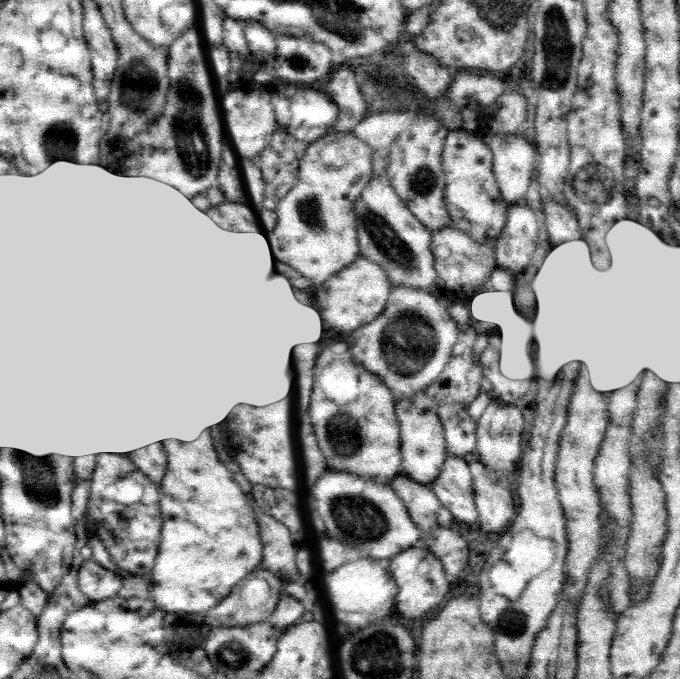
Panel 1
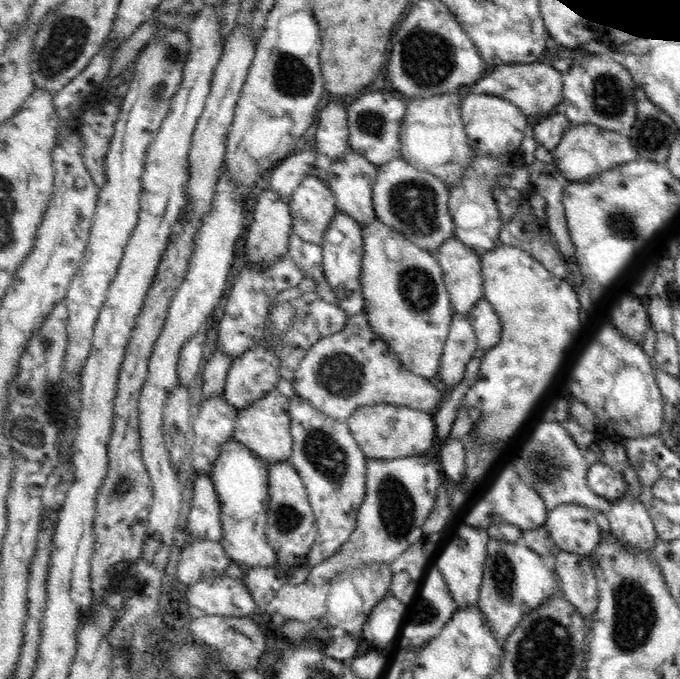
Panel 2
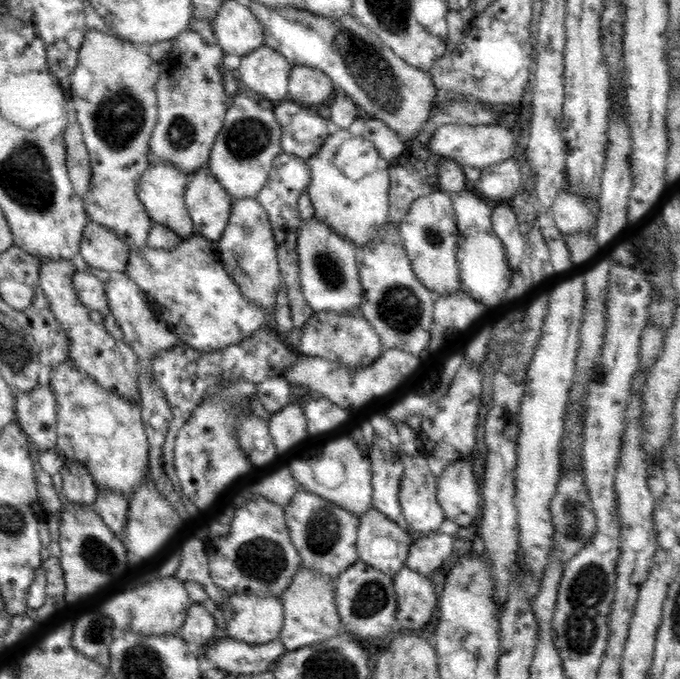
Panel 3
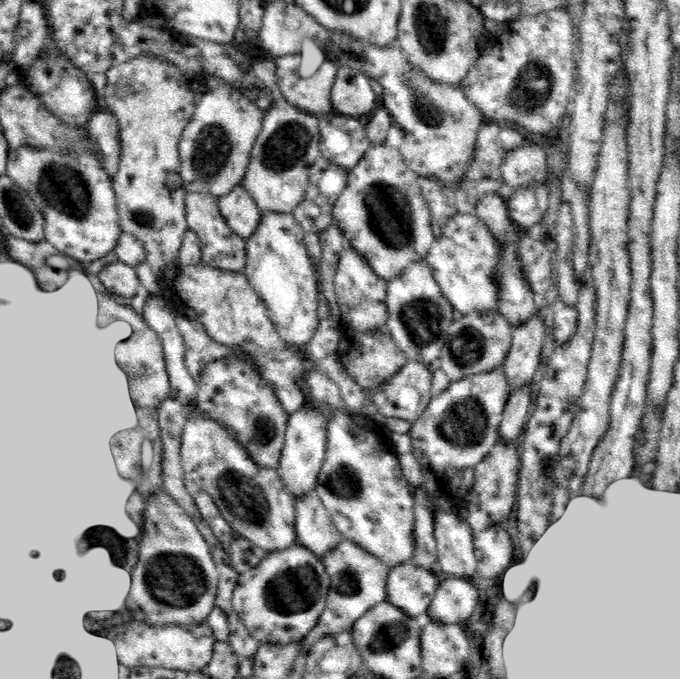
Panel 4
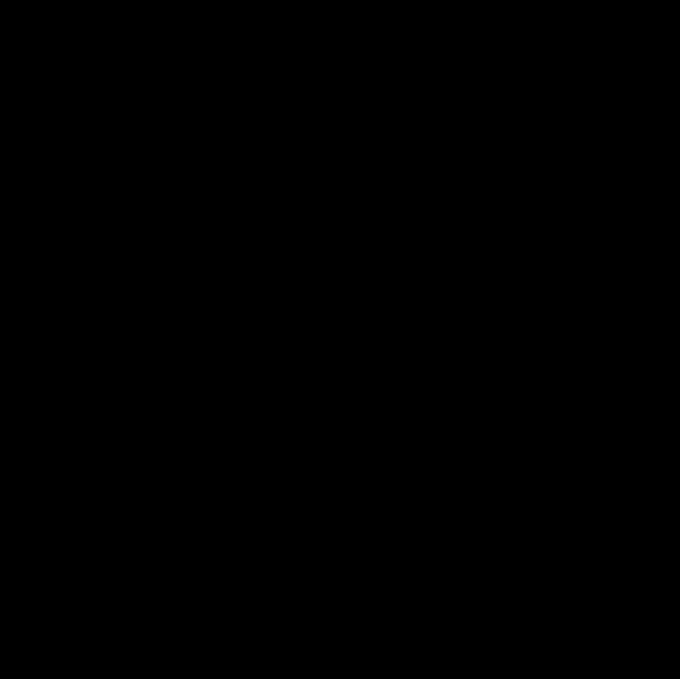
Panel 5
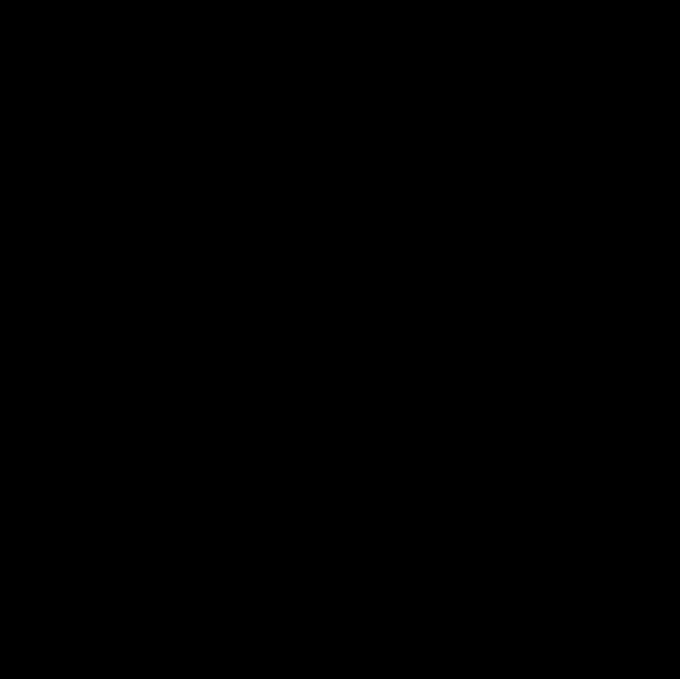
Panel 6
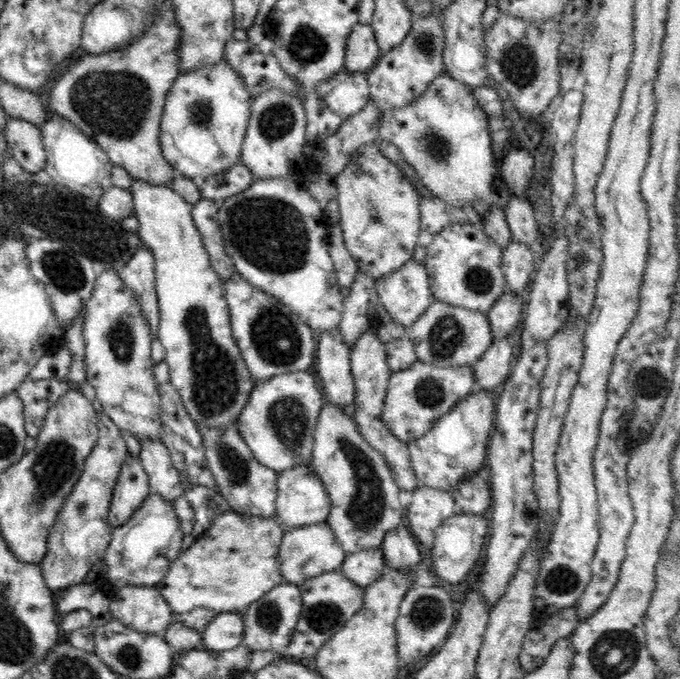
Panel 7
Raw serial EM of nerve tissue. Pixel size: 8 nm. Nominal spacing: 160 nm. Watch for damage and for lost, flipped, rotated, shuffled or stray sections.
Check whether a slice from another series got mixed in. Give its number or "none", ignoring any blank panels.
none

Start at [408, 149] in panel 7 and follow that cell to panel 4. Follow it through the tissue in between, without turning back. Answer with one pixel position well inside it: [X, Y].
[440, 126]

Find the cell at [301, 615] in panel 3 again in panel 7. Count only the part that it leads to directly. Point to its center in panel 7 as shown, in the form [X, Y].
[270, 624]

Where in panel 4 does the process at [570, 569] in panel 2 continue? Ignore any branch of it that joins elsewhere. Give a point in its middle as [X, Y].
[104, 127]

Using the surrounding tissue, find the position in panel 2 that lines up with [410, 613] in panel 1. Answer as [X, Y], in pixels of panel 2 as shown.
[386, 109]

